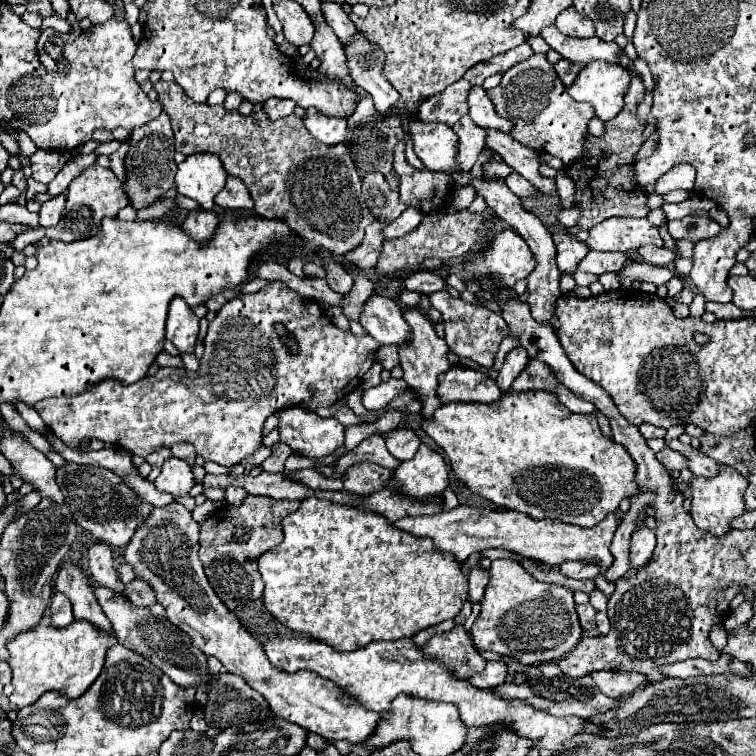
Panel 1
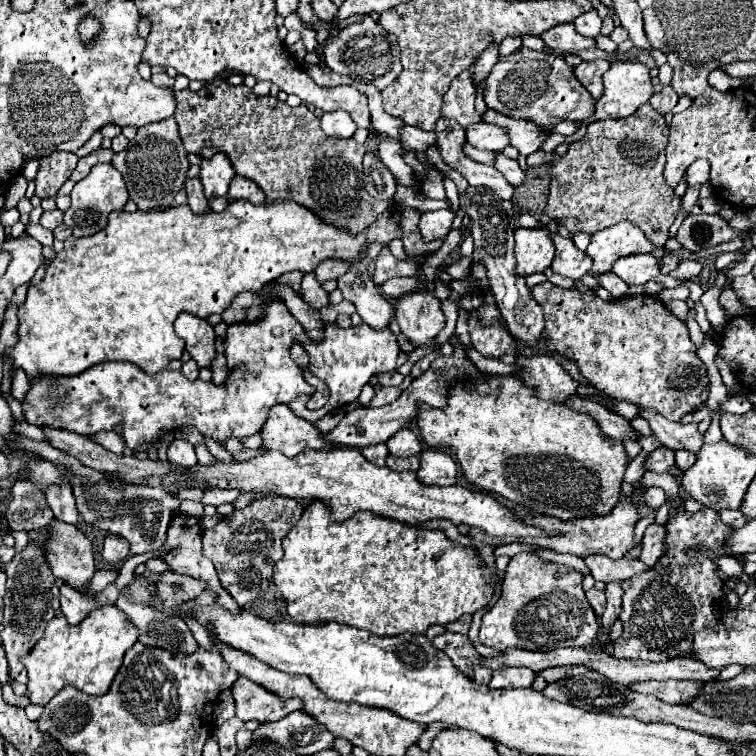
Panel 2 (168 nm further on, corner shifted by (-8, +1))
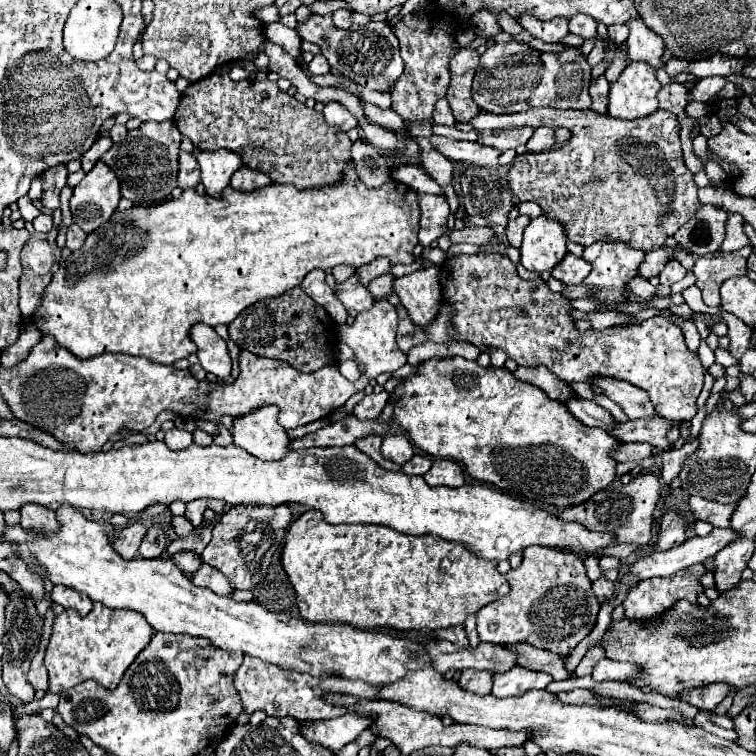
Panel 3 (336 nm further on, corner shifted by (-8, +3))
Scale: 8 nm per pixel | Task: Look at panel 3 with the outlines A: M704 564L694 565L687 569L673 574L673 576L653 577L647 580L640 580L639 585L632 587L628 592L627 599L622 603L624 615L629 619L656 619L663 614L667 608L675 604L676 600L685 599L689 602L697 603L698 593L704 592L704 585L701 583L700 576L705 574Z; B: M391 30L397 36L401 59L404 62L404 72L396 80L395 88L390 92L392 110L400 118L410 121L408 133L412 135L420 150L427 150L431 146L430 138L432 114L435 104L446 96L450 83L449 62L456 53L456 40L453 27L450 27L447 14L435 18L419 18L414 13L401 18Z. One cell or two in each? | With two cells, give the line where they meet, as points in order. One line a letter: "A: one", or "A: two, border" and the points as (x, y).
A: one
B: one

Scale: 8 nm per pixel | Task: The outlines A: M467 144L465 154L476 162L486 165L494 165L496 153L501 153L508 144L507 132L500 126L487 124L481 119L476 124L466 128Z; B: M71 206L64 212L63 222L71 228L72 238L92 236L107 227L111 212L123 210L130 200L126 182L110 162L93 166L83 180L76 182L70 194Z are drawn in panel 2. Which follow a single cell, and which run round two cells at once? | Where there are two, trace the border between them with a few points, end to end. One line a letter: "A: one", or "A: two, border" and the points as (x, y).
A: two, border (468, 143), (478, 149), (490, 149), (496, 152)
B: one

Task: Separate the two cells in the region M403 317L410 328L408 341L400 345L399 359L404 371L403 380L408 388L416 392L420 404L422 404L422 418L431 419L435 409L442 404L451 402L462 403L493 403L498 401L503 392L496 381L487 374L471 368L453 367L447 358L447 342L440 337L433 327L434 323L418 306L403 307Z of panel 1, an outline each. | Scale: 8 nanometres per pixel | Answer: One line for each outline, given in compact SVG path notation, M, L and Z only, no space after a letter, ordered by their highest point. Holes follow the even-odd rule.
M418 306L403 307L402 312L410 328L408 341L398 347L400 365L404 371L402 379L408 388L416 392L420 404L422 404L422 418L431 419L435 409L442 405L439 397L436 397L436 390L439 376L442 376L442 373L447 372L447 369L452 367L447 358L450 349L448 349L444 338L435 331L434 323Z
M451 367L439 376L436 397L442 404L493 403L503 396L496 381L471 368Z

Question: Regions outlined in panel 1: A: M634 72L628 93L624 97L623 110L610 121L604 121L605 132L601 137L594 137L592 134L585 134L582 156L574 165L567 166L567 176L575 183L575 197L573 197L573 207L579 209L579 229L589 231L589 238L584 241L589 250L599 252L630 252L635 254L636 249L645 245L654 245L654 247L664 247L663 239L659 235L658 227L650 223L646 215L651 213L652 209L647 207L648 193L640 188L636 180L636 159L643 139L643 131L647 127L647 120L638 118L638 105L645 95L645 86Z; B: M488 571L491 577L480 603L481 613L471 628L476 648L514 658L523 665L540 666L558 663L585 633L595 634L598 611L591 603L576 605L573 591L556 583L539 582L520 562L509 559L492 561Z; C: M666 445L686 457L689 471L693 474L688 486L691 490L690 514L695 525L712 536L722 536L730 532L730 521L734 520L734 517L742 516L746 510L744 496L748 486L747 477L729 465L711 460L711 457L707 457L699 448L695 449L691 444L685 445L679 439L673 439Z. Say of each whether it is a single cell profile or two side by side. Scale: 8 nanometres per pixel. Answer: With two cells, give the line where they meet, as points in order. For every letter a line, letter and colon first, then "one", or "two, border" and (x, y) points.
A: two, border (645, 218), (610, 216), (588, 230)
B: two, border (576, 605), (575, 610), (578, 621), (580, 627), (585, 632)
C: two, border (720, 464), (715, 476), (693, 476)

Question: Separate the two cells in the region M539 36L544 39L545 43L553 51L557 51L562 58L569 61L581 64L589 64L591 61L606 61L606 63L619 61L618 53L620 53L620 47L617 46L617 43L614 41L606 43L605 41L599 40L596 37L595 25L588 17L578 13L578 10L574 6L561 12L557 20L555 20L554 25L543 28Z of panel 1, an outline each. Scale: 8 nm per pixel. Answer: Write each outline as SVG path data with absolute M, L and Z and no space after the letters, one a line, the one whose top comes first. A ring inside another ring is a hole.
M576 7L565 9L555 20L555 26L567 37L588 38L596 36L596 27L588 17L578 13Z
M555 24L543 28L539 36L553 51L557 51L562 58L569 61L581 64L589 64L591 61L606 61L606 63L619 61L620 47L614 41L606 43L596 36L567 37L559 32Z

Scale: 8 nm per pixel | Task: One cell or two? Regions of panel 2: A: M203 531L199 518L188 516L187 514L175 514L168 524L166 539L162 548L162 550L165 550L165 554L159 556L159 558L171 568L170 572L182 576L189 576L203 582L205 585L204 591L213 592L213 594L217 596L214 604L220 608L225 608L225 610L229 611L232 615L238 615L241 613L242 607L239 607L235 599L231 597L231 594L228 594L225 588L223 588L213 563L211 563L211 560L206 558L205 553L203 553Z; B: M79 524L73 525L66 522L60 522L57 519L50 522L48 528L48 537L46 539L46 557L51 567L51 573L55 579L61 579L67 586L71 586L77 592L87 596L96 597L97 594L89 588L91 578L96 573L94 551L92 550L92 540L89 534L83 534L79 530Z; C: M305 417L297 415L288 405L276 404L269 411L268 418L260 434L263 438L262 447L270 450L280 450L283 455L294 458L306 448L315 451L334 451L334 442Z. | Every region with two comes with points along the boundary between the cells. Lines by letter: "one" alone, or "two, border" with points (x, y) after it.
A: one
B: one
C: one

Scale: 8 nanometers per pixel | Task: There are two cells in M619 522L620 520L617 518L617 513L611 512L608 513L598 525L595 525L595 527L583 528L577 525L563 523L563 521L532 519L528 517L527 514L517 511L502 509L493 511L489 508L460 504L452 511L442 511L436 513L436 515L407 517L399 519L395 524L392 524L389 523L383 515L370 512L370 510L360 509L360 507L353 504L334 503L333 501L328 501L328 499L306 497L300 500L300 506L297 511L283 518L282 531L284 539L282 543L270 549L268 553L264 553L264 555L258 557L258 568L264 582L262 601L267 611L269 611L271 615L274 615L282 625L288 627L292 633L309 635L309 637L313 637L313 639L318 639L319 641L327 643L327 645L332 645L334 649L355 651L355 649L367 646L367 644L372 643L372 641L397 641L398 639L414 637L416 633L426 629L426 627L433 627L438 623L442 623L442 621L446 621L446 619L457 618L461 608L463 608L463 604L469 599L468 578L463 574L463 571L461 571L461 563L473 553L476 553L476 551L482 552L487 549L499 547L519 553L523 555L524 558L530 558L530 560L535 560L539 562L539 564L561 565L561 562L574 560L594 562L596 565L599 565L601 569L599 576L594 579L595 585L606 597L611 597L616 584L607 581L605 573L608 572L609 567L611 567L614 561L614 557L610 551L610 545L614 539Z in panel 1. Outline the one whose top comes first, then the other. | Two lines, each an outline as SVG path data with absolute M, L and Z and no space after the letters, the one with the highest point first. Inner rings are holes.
M306 497L300 500L297 511L283 518L282 531L284 534L282 543L258 557L258 568L264 582L262 601L265 608L292 633L309 635L313 639L332 645L334 649L355 651L355 649L367 646L372 641L397 641L398 639L414 637L416 633L426 629L426 627L433 627L446 619L457 618L463 604L469 599L468 578L461 571L461 562L456 561L455 556L450 553L441 553L429 537L415 537L407 531L402 531L395 524L389 523L379 513L360 509L353 504L334 503L328 499Z
M460 504L452 511L407 517L397 520L395 525L402 531L407 531L415 537L429 537L441 553L450 553L456 561L463 563L476 551L499 548L509 549L523 555L524 558L535 560L539 564L561 565L561 562L583 560L599 565L601 573L594 579L595 585L611 597L616 584L607 581L605 573L613 564L614 557L610 551L620 520L616 512L608 513L598 525L590 528L578 527L551 519L532 519L525 513L511 510L491 510L487 508Z

